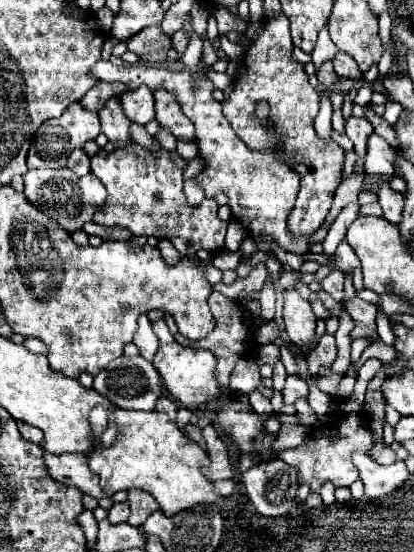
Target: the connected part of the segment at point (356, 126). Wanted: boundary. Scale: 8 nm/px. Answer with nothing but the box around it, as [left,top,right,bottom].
[344,116,374,170]

